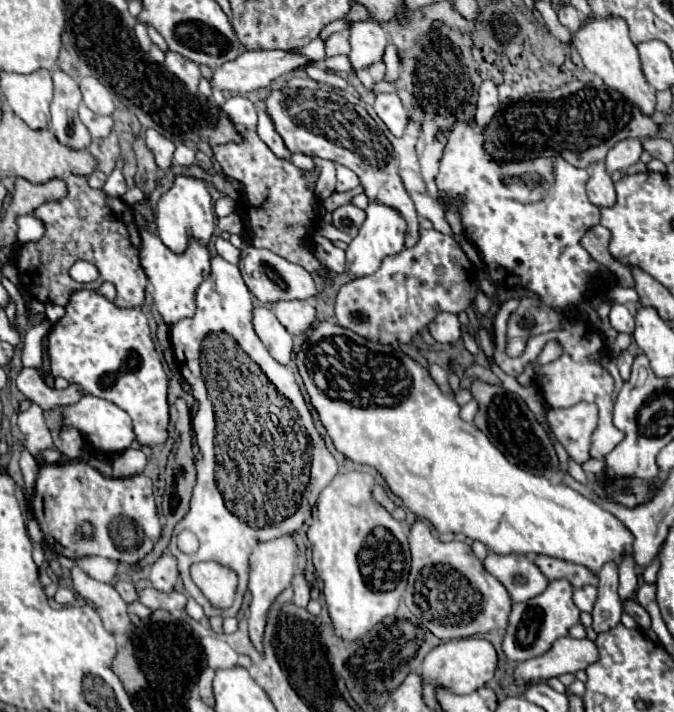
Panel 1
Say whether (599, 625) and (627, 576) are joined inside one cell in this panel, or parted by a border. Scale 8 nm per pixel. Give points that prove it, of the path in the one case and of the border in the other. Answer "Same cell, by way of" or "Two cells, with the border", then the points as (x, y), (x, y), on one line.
Two cells, with the border (619, 567), (618, 594), (623, 605)

